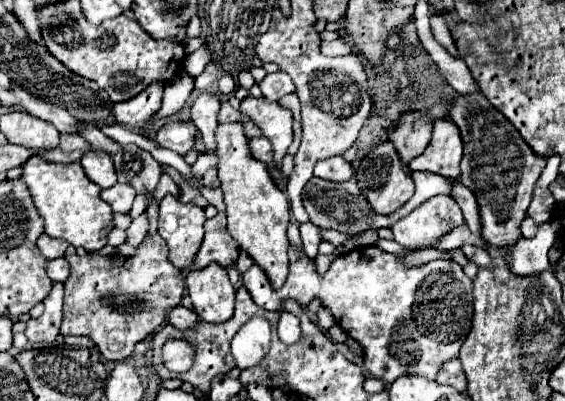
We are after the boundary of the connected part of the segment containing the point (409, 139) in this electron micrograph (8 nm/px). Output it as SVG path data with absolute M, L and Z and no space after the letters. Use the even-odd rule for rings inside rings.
M404 114L396 130L390 132L390 142L394 144L406 168L416 156L424 152L424 148L430 142L430 134L432 134L432 120L428 116L418 114Z

